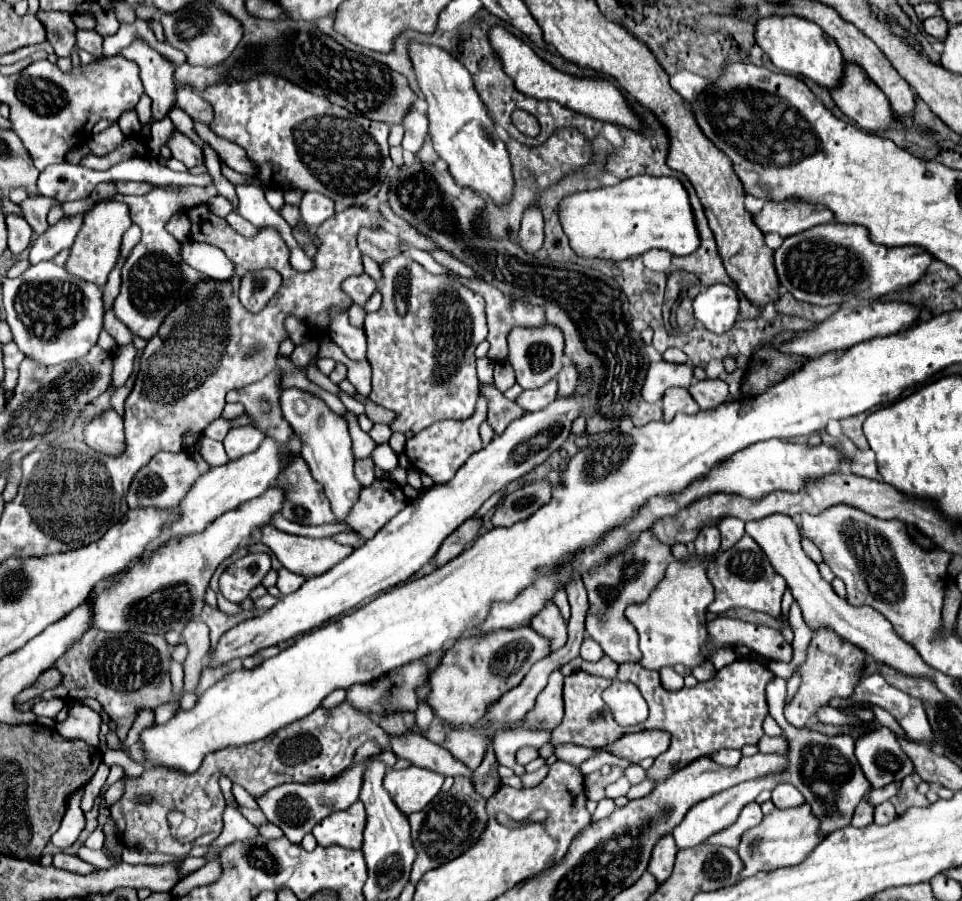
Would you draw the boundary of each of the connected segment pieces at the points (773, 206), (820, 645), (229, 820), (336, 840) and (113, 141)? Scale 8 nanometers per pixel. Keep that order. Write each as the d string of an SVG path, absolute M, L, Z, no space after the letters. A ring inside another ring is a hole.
M769 200L755 216L755 224L761 228L761 232L775 232L783 238L799 234L817 224L827 224L831 220L833 212L827 212L825 206L803 200Z
M831 630L813 631L806 662L796 669L799 670L796 672L801 676L801 686L799 686L797 694L793 696L793 700L785 706L787 722L793 724L795 728L803 728L811 720L811 716L815 716L815 712L819 708L829 704L831 698L835 698L835 696L849 698L855 684L859 682L863 664L865 664L865 652L861 652L853 644L841 640Z
M226 806L223 822L225 822L225 828L223 828L221 836L213 842L213 846L225 846L225 844L231 844L237 840L251 840L251 838L259 836L259 830L231 806Z
M355 802L351 808L343 812L329 814L325 820L321 820L313 828L313 836L321 846L327 844L339 844L349 848L351 836L355 836L355 848L361 848L363 844L363 832L366 825L366 811L363 804ZM355 828L355 834L353 834Z
M118 124L109 126L107 130L103 130L101 134L95 134L89 138L87 146L93 154L105 154L105 152L111 152L115 150L117 146L121 146L125 142L125 134L119 130Z

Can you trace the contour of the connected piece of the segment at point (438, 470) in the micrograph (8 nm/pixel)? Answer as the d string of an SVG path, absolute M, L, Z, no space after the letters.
M479 394L475 412L467 420L461 420L461 422L449 422L449 420L435 422L431 426L427 426L425 430L417 432L415 436L407 438L405 456L409 458L413 468L417 468L419 472L431 476L435 484L449 482L453 478L453 474L465 464L465 460L471 454L475 454L483 448L483 442L481 442L481 436L479 436L479 426L481 426L483 420L487 420L487 398L483 394Z

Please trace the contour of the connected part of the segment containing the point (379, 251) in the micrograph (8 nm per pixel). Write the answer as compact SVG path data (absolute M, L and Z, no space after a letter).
M381 228L359 232L359 250L363 252L363 256L373 258L377 264L385 264L389 258L399 256L399 242L399 236Z

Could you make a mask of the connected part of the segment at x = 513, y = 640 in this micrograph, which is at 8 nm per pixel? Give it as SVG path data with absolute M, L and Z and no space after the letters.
M531 626L495 632L495 636L485 636L485 640L463 638L443 654L443 664L431 674L427 704L441 722L451 726L473 726L485 718L489 706L495 704L499 696L515 688L529 668L549 654L547 650L549 640L541 638Z

